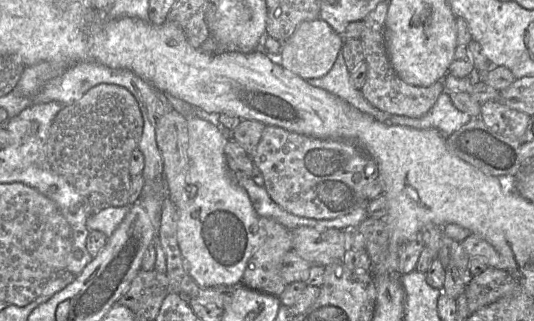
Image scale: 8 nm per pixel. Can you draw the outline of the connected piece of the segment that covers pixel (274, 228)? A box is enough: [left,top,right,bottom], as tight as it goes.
[241,217,292,297]

